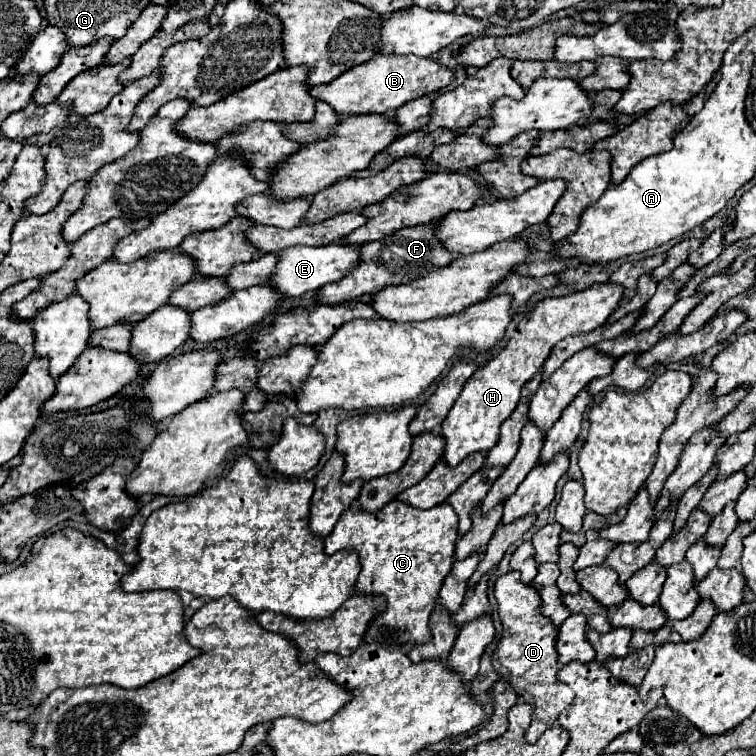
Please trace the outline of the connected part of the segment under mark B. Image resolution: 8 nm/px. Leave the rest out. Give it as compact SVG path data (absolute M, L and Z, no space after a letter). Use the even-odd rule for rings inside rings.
M379 52L375 58L371 58L371 62L363 62L363 66L341 74L339 78L335 78L335 82L315 86L313 96L331 104L339 114L385 114L389 110L401 108L409 100L445 88L451 80L453 70L449 70L435 58L419 58L413 54L397 56Z

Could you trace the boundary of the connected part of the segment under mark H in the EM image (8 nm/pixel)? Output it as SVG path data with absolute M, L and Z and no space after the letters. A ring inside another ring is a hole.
M603 284L591 286L587 290L561 296L561 298L545 298L535 310L519 322L515 334L507 342L507 346L481 366L467 382L447 418L441 424L441 436L445 440L443 462L455 468L463 458L473 452L489 452L499 440L499 426L511 416L519 402L521 388L527 380L531 380L543 366L551 348L567 336L587 334L595 328L603 326L609 314L617 308L623 294L623 286L619 284Z

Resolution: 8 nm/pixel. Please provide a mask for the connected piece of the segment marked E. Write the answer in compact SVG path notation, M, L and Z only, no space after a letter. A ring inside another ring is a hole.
M343 240L327 244L327 246L291 246L291 250L279 252L279 270L273 274L271 284L285 296L285 298L295 298L305 292L315 292L323 288L325 284L339 282L343 276L347 276L355 266L359 264L359 248L353 244L345 244Z

